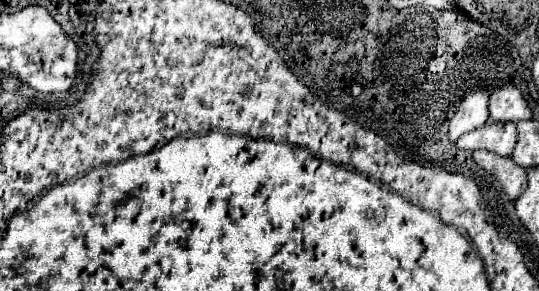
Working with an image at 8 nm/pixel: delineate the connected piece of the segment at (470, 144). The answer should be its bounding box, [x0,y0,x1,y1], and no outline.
[456,120,516,156]

